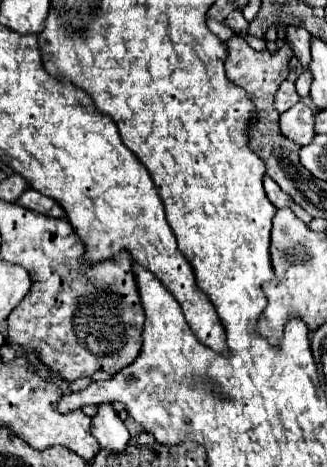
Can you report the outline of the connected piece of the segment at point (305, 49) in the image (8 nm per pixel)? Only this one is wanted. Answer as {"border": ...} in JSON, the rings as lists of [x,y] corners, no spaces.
{"border":[[[289,27],[287,29],[287,41],[291,43],[295,57],[301,61],[303,69],[309,69],[309,61],[311,61],[311,35],[307,29],[303,27]]]}

